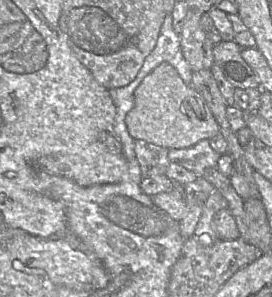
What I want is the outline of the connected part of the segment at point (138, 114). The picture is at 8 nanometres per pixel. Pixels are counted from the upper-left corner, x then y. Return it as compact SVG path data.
M163 62L153 69L134 91L134 106L125 116L125 124L134 140L143 140L167 149L188 148L219 134L219 126L204 98L186 84L174 67Z

